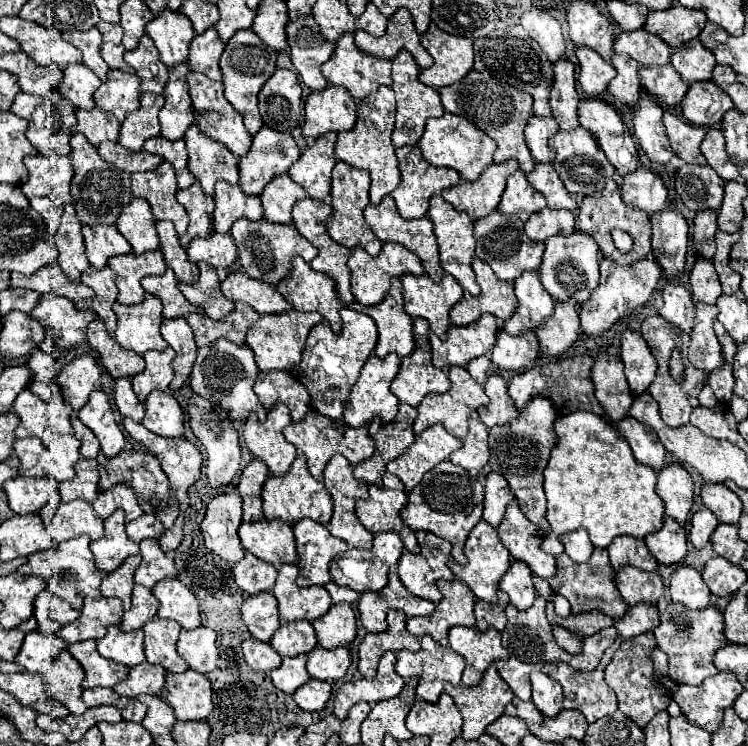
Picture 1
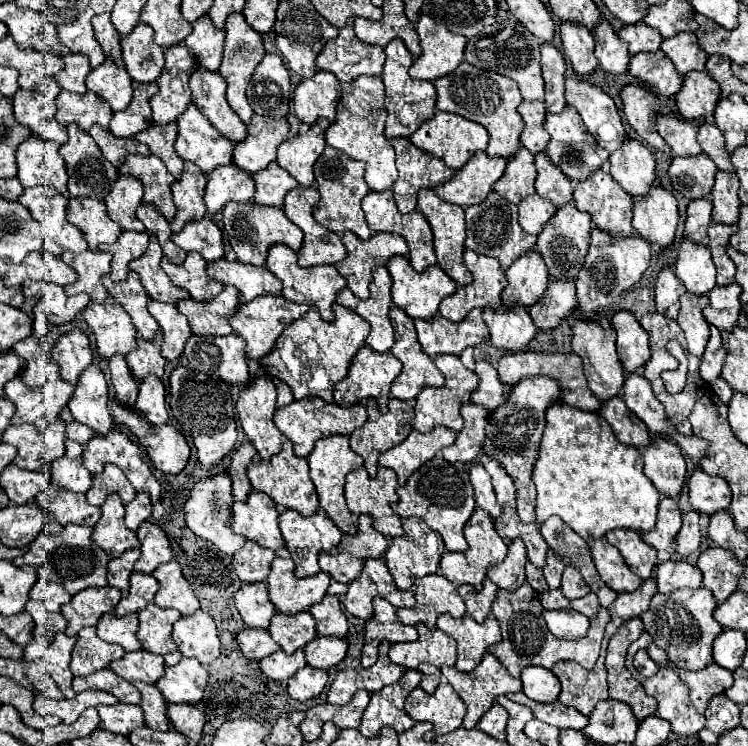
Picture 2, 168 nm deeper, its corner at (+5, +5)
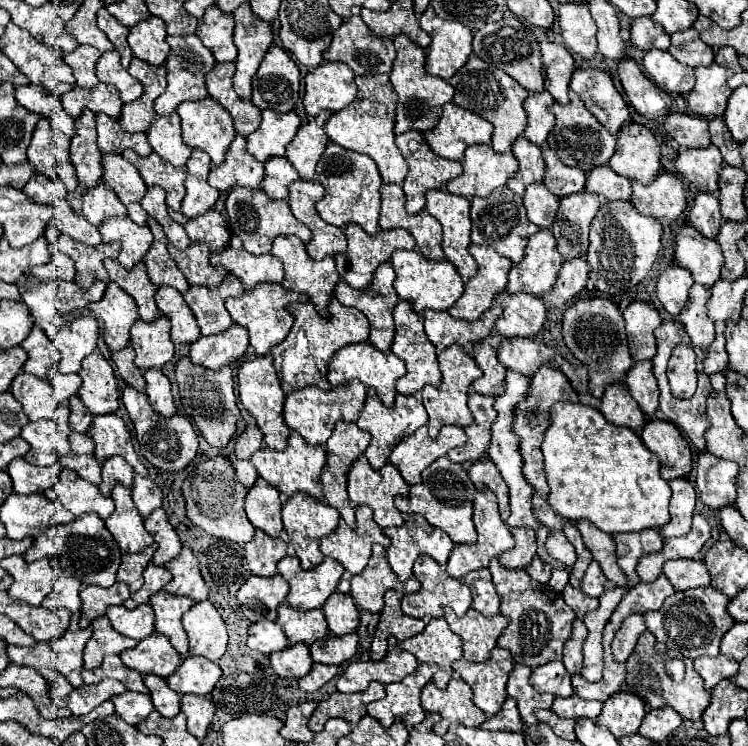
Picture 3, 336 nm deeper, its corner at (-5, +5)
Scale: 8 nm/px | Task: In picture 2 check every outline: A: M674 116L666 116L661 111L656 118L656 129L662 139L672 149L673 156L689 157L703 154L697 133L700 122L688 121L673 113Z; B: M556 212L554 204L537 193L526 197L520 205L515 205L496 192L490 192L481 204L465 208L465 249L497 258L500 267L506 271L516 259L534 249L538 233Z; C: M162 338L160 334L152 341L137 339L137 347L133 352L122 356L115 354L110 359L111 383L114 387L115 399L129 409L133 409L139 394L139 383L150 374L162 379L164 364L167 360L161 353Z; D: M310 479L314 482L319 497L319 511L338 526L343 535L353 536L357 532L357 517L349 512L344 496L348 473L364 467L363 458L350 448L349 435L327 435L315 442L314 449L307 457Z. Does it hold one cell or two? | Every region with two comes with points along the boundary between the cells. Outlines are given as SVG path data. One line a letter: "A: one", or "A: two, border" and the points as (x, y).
A: one
B: two, border (517, 205), (519, 225), (529, 233), (536, 235)
C: two, border (125, 357), (129, 373), (138, 383)
D: one

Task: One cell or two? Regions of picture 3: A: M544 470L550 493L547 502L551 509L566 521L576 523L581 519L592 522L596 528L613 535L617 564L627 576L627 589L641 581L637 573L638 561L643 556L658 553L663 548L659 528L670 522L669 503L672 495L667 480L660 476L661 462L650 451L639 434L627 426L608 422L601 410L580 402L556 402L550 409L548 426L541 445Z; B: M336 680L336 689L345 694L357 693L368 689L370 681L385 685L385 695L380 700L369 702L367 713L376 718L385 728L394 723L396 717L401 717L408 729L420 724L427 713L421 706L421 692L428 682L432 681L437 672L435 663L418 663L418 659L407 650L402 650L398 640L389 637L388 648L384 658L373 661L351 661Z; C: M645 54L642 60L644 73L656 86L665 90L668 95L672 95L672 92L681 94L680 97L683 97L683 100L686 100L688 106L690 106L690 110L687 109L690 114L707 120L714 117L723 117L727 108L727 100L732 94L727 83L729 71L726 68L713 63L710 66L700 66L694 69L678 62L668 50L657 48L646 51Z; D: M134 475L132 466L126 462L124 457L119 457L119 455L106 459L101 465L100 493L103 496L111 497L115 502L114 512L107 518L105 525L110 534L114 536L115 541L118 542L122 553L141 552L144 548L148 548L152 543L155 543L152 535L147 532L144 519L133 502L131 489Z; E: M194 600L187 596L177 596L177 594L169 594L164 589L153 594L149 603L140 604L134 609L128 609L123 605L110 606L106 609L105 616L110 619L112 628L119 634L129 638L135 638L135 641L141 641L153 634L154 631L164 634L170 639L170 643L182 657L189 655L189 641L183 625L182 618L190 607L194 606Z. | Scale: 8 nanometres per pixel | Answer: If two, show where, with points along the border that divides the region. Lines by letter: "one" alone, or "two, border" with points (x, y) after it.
A: two, border (658, 529), (646, 528), (637, 531), (618, 532), (613, 535)
B: two, border (419, 663), (399, 681), (393, 681), (385, 685)
C: two, border (695, 69), (694, 84), (682, 96)
D: two, border (131, 488), (118, 481), (111, 489), (110, 496)
E: two, border (149, 603), (153, 609), (155, 630)

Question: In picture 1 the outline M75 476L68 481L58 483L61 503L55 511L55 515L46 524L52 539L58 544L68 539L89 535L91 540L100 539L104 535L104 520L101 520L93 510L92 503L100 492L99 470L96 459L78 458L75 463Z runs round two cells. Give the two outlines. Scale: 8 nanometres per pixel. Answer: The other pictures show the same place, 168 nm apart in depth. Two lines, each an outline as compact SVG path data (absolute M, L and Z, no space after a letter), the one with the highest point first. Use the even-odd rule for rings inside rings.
M78 458L74 469L75 476L72 476L68 481L58 483L61 502L69 503L74 499L84 499L84 501L92 504L100 492L96 459Z
M84 499L59 503L55 515L46 526L58 544L80 535L89 535L91 540L100 539L104 535L104 520L96 515L92 504Z

